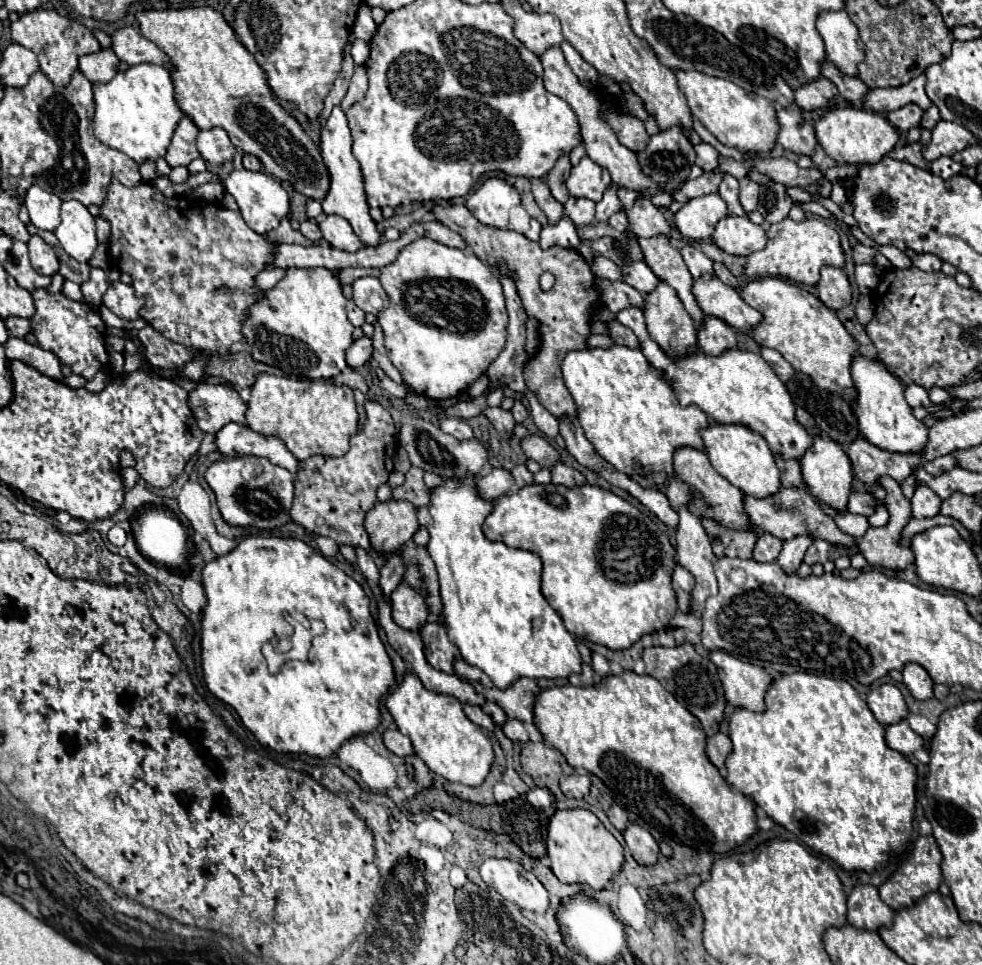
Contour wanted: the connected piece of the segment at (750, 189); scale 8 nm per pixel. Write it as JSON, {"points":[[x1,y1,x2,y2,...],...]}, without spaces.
{"points":[[748,176,740,180,740,204,746,212,756,210,756,206,758,206,758,188,760,186]]}

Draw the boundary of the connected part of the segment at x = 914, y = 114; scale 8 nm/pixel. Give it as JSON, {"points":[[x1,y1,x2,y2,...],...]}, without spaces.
{"points":[[908,104,908,106,904,106,904,108,898,108,898,110,888,112,886,118,888,118,890,124,896,126,900,132,908,132,908,130,914,128,914,126,920,126,922,114,924,114,922,108,918,108,916,104]]}

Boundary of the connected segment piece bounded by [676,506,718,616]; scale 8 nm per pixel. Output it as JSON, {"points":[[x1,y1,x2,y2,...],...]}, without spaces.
{"points":[[682,506,678,510,678,516,680,516,676,528,678,564,682,564,682,568,686,568,696,580,696,586,692,590,692,614,700,616,706,598,718,592,716,576,712,570,714,552,712,552,710,538,702,528,700,516,690,512,688,506]]}

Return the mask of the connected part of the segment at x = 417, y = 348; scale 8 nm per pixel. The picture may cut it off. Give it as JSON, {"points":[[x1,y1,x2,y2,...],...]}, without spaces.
{"points":[[424,236,404,246,392,264,380,268,380,284,390,298,388,308,378,314,378,322,384,330,384,346,404,382,416,394,432,400,452,398,484,374,502,352,508,324,502,286,496,272,486,262,478,260,478,256,438,244]]}

